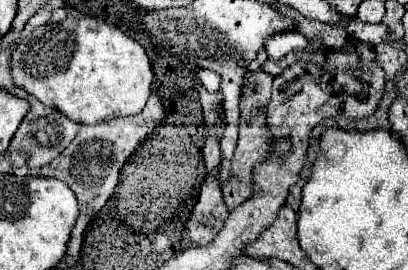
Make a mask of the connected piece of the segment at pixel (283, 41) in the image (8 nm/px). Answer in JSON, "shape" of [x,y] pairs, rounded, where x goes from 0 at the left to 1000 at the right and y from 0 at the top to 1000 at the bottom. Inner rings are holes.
{"shape":[[[701,119],[701,126],[672,126],[652,141],[652,193],[657,222],[686,222],[711,193],[750,185],[755,193],[755,148],[735,119]]]}

